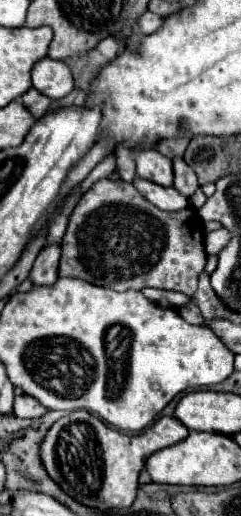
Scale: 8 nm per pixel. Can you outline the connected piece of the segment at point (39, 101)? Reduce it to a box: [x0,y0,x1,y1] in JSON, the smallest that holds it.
[22,87,50,119]

